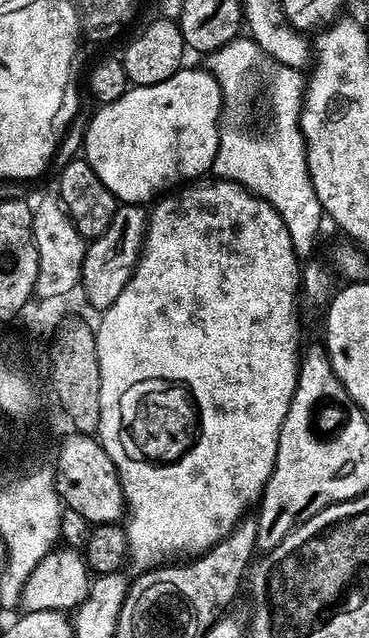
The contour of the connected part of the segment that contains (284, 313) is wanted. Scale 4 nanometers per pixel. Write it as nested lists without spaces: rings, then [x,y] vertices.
[[[200,179],[195,183],[185,184],[183,187],[169,192],[167,195],[161,196],[159,200],[151,206],[153,209],[150,209],[146,217],[144,247],[140,255],[140,262],[137,263],[136,269],[132,273],[130,283],[126,283],[122,295],[118,295],[118,299],[114,299],[114,303],[110,308],[103,310],[101,317],[104,318],[101,319],[100,326],[97,324],[94,329],[96,336],[97,363],[101,371],[101,419],[100,428],[98,430],[98,440],[100,446],[106,451],[106,455],[110,455],[110,459],[114,463],[117,473],[120,475],[120,483],[124,487],[128,556],[130,558],[130,565],[133,565],[136,571],[154,569],[171,562],[173,558],[177,556],[172,547],[188,545],[188,535],[204,535],[204,525],[216,525],[216,523],[218,523],[216,519],[218,519],[218,509],[220,509],[220,503],[222,503],[222,493],[232,493],[232,479],[236,479],[236,465],[246,465],[248,439],[252,439],[252,411],[260,411],[260,405],[262,405],[260,401],[264,401],[262,397],[266,397],[266,395],[270,397],[268,401],[272,401],[272,397],[276,397],[274,401],[286,401],[286,399],[291,399],[296,390],[296,376],[300,370],[298,354],[301,352],[302,344],[300,345],[300,317],[296,314],[296,305],[298,309],[302,261],[301,258],[297,257],[294,251],[292,240],[290,239],[290,231],[286,231],[286,223],[280,218],[278,211],[274,211],[274,207],[270,207],[270,203],[266,203],[261,197],[254,196],[248,189],[243,189],[241,185],[233,181],[222,181],[219,179],[208,180],[209,179]]]

